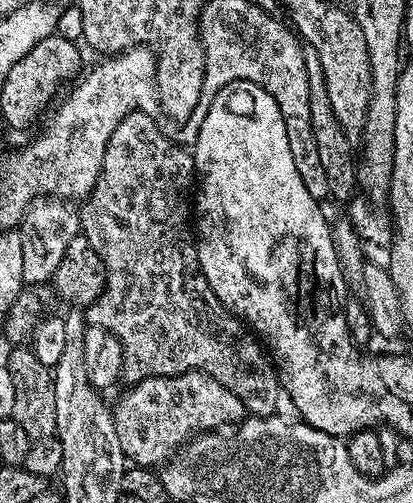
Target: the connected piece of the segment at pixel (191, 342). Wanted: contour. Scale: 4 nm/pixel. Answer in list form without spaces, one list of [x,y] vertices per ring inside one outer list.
[[[130,111],[113,129],[113,137],[109,137],[109,145],[105,149],[105,161],[101,161],[101,173],[93,185],[90,195],[81,203],[81,233],[89,239],[107,270],[107,285],[95,302],[86,308],[85,315],[94,327],[108,330],[119,339],[123,346],[122,378],[127,381],[151,379],[154,375],[180,375],[186,371],[203,371],[209,377],[221,381],[229,393],[233,393],[243,402],[248,413],[255,417],[276,414],[277,395],[281,390],[281,380],[276,364],[262,351],[264,348],[257,342],[256,336],[240,320],[228,311],[227,306],[209,289],[209,279],[201,273],[199,258],[195,252],[196,240],[193,238],[193,195],[191,199],[191,179],[193,180],[193,163],[190,158],[182,159],[175,151],[167,151],[163,155],[163,131],[154,119],[154,114],[145,111]]]

